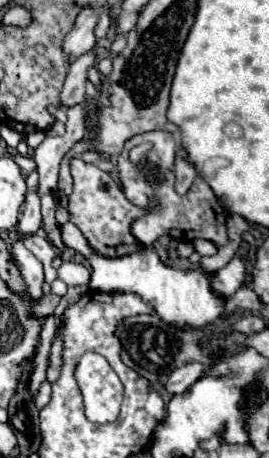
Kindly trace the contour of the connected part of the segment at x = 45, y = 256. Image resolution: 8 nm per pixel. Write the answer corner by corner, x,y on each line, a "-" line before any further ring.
33,233
33,237
21,237
23,245
45,265
45,269
51,269
51,259
55,257
55,247
51,247
51,243
39,235
39,233

